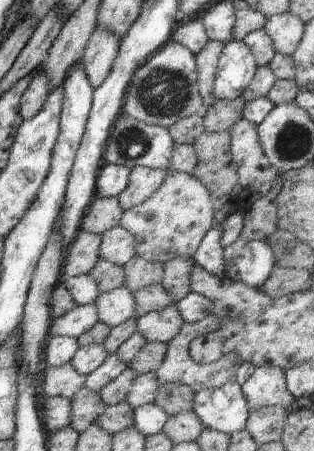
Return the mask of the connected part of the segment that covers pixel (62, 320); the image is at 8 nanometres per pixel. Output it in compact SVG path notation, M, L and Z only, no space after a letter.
M94 303L82 306L76 305L63 317L58 317L51 321L49 334L52 337L78 338L98 322L98 311Z

